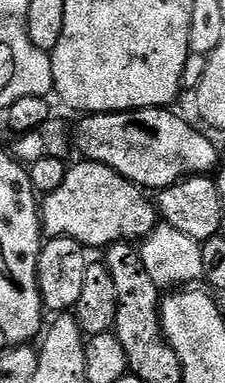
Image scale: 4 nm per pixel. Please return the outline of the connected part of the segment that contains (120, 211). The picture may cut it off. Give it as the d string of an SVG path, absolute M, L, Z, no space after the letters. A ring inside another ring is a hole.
M83 159L82 164L67 167L66 177L60 190L45 193L44 199L40 204L42 213L42 226L47 237L67 236L76 242L80 242L87 250L105 250L111 244L120 244L123 242L141 242L158 227L160 217L155 201L150 200L145 191L138 185L131 182L128 178L124 178L120 174L116 174L116 170L112 170L108 166L104 166L100 162L92 162Z

